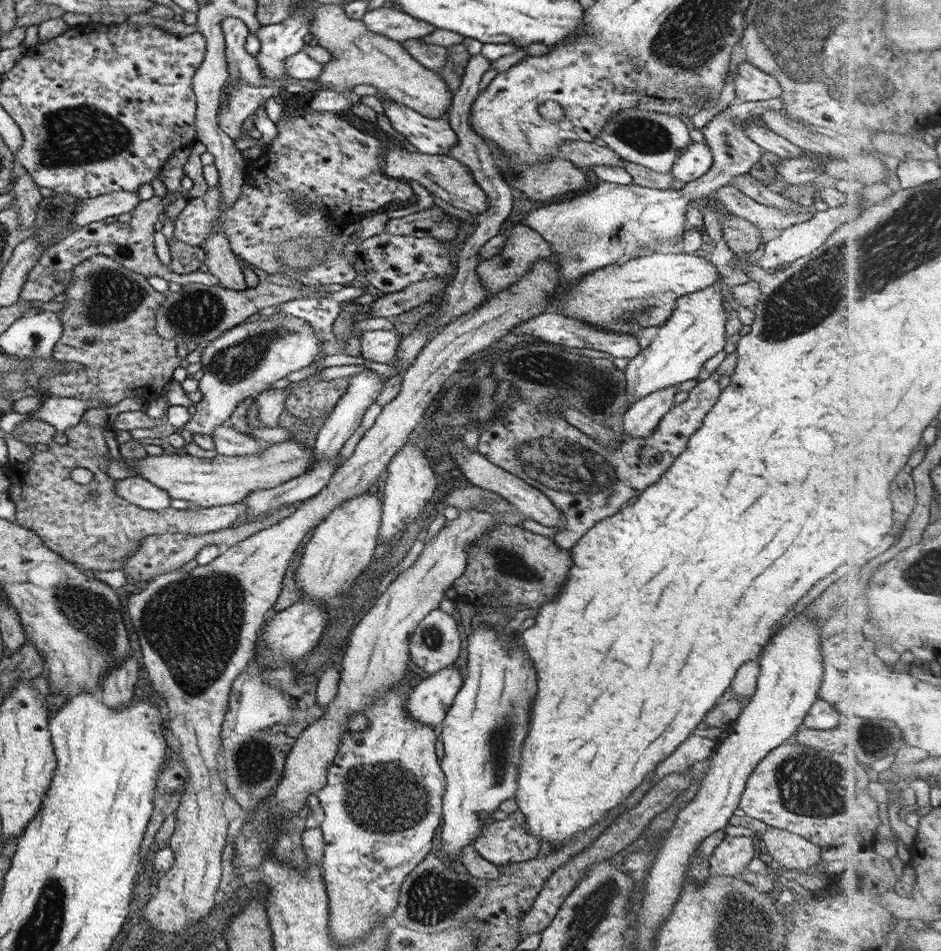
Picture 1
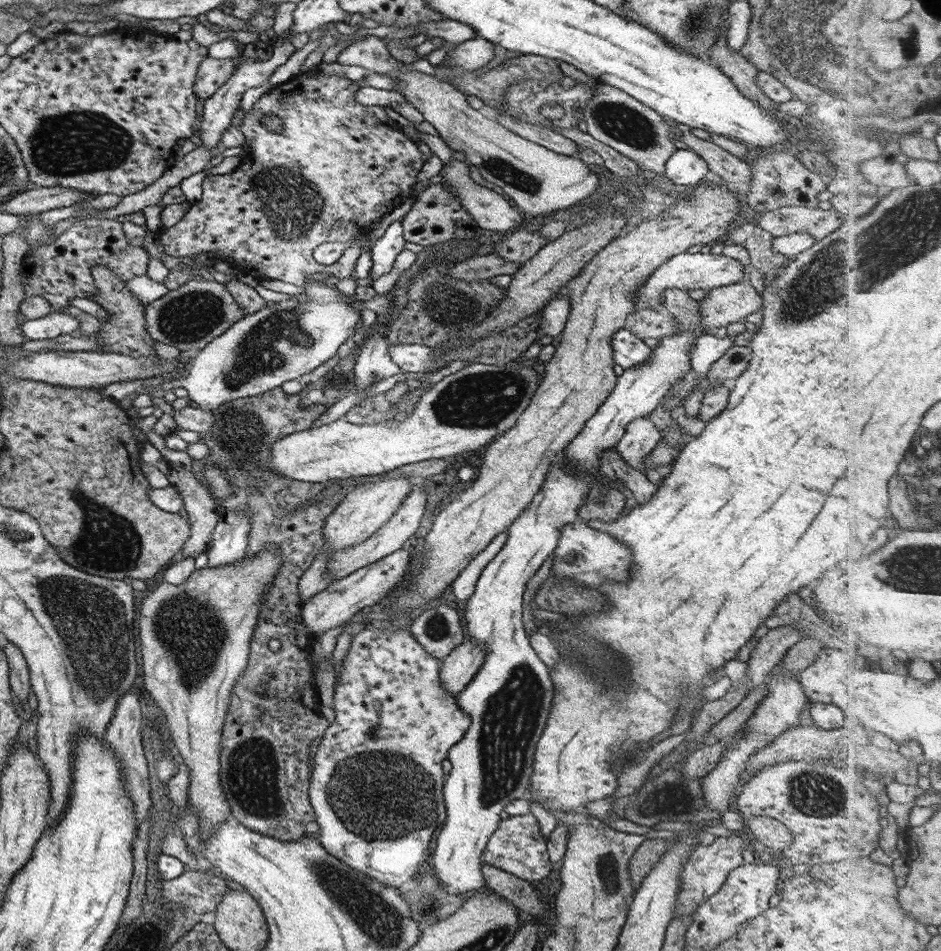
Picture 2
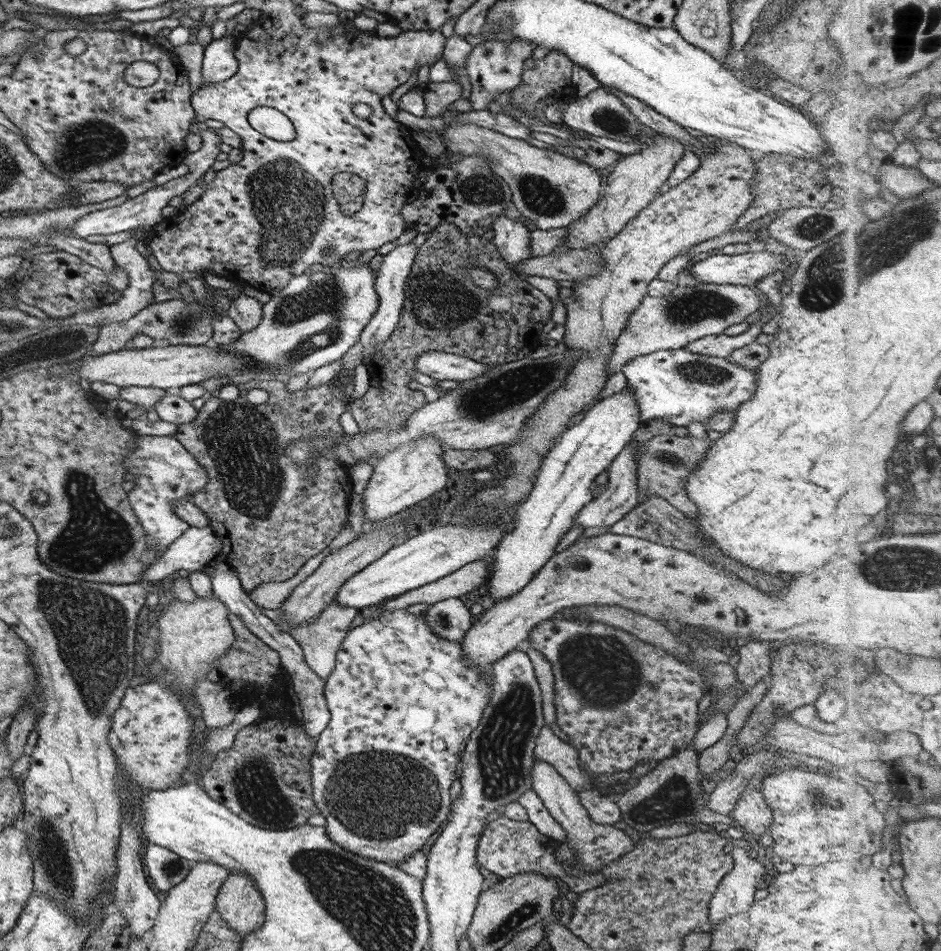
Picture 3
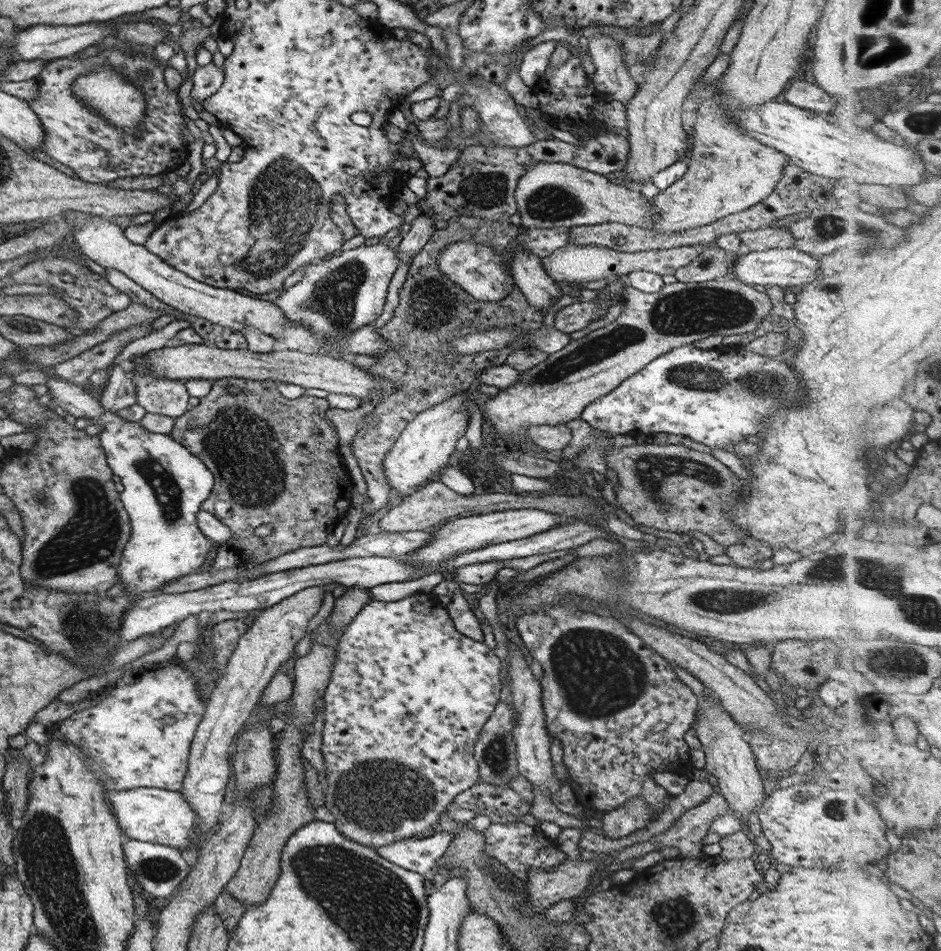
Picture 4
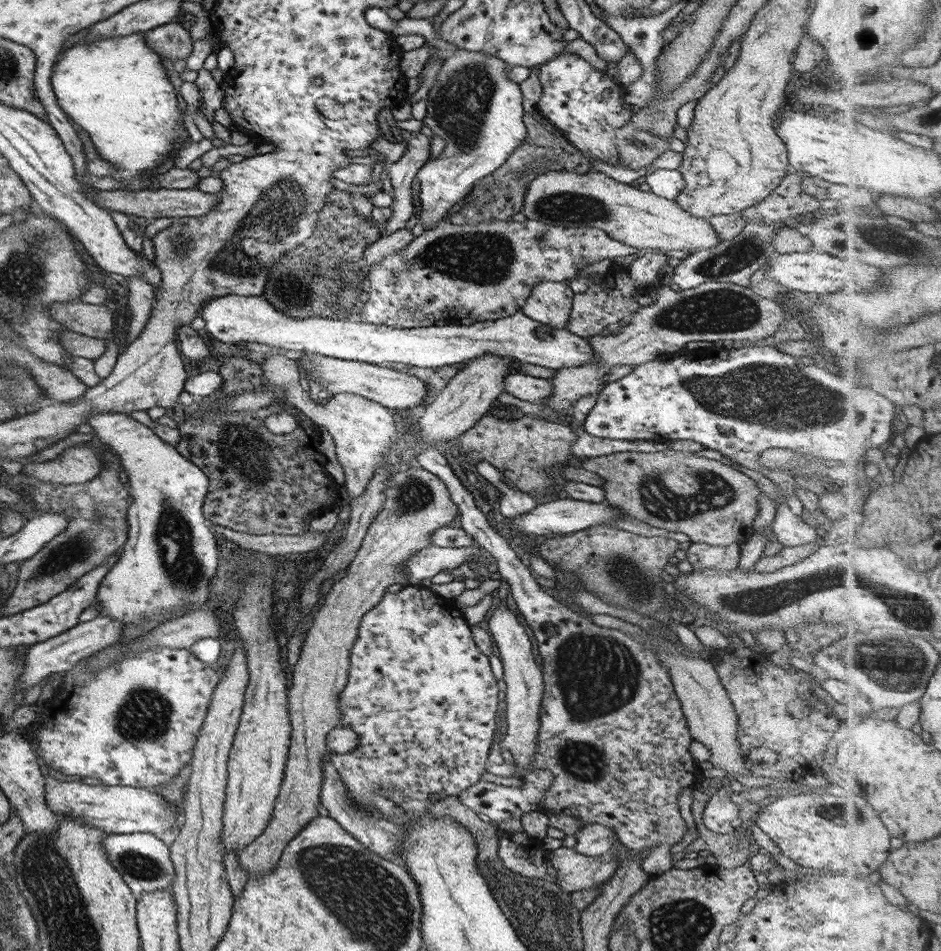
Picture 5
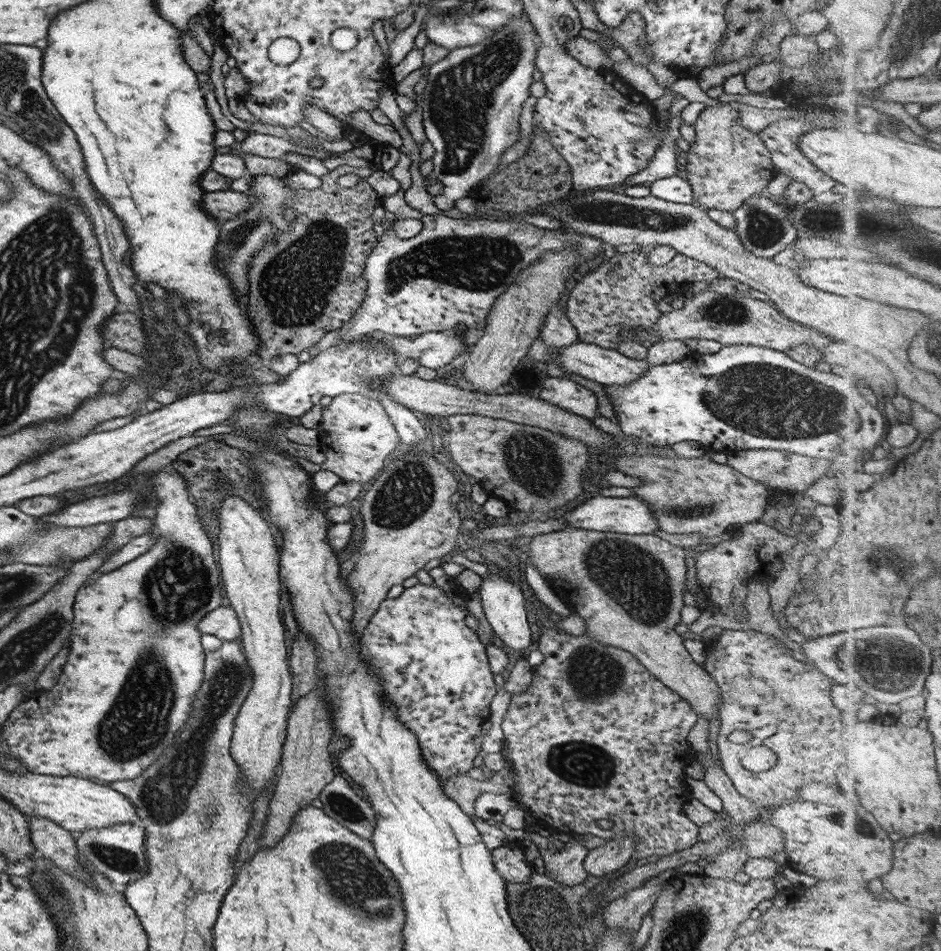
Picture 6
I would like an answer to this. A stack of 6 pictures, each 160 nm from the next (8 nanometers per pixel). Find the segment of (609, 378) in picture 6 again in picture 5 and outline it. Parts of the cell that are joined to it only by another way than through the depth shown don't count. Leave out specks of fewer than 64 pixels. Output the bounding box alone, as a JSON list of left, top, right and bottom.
[198,296,598,369]

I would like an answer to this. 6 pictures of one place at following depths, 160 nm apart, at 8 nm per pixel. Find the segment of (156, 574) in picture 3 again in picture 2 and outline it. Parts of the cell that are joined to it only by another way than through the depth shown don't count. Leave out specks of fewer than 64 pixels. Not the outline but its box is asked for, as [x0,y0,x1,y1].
[156,457,218,559]

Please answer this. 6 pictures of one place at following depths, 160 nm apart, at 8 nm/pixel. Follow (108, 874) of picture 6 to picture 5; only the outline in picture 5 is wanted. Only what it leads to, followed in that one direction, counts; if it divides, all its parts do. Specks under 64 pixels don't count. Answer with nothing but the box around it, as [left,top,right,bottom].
[102,832,174,896]

